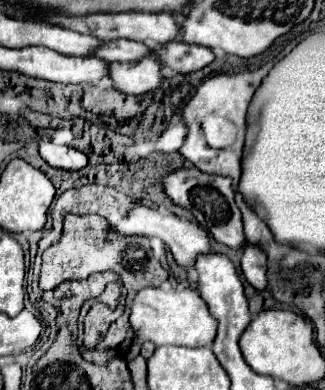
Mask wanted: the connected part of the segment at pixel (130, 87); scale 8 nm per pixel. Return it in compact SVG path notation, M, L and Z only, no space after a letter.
M144 56L136 62L110 62L108 78L114 88L124 94L144 94L156 90L162 82L160 64L152 56Z

